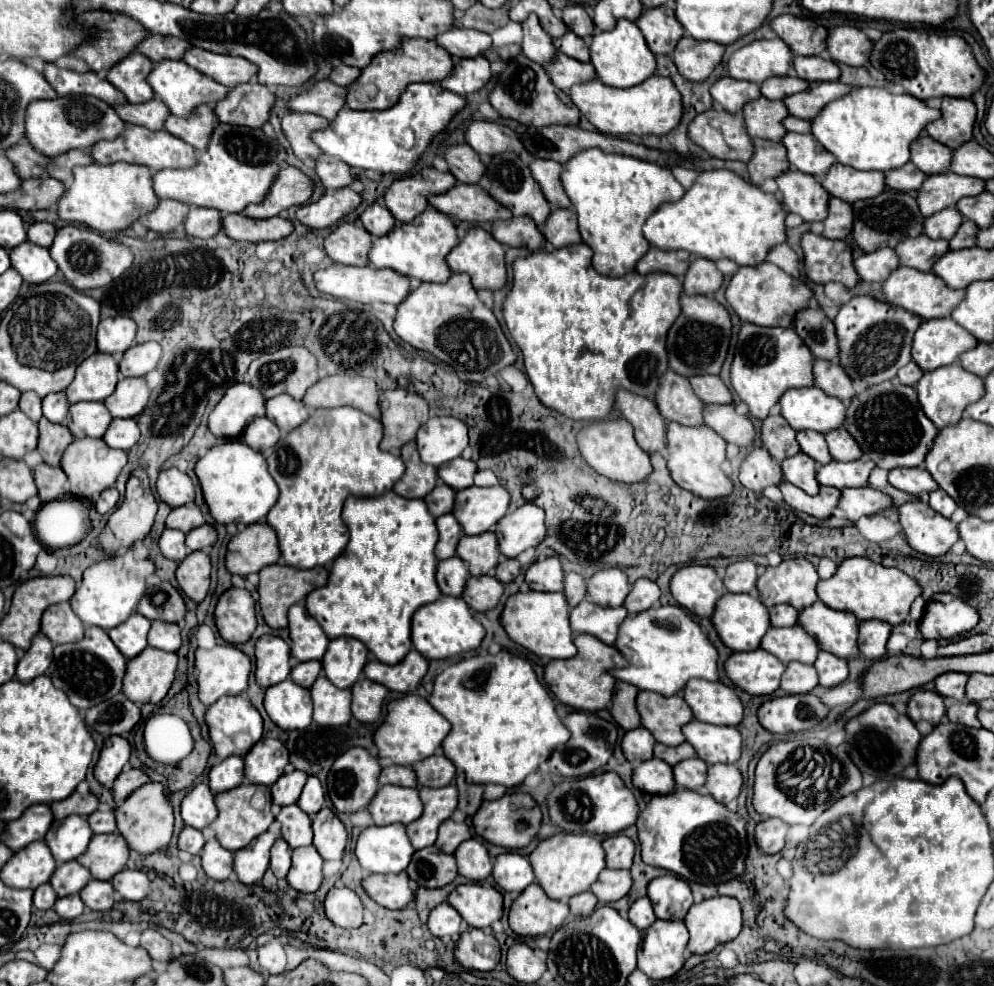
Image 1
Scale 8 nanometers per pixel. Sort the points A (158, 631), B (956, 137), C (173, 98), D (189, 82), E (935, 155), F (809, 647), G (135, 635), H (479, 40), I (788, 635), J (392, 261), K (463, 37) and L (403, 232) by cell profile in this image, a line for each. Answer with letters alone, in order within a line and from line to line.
A
B
C D
E
F I
G
H K
J L

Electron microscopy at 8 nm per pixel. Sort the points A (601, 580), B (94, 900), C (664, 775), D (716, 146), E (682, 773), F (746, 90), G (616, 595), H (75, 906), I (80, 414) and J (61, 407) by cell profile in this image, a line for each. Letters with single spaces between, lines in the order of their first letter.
A G
B
C
D
E
F
H
I
J

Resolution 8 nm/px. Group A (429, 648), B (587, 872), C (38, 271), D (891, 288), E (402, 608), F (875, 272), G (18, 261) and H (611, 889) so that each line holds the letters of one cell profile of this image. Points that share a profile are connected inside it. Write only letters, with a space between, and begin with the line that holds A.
A
B
C G
D
E
F
H

